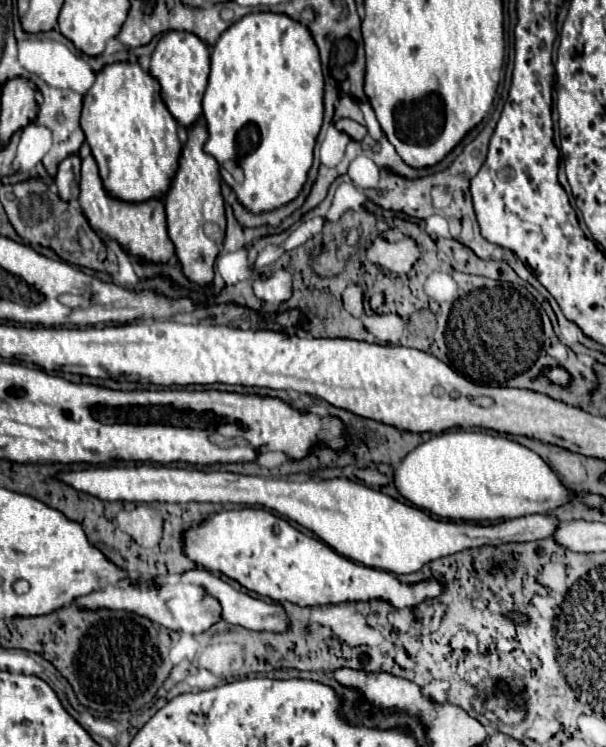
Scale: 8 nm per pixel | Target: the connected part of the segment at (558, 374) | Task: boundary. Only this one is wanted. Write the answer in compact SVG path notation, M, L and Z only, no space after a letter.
M555 366L555 368L549 368L547 370L547 378L555 384L567 384L569 382L569 374L561 368L561 366Z

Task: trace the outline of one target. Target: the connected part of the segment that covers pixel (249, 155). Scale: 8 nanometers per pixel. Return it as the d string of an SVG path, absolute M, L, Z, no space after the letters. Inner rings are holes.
M259 12L259 14L247 14L245 18L241 18L239 22L231 24L223 34L221 38L215 42L215 46L211 48L211 74L209 74L209 84L207 84L207 90L205 90L205 96L203 96L203 114L201 114L207 122L207 142L203 146L203 150L207 154L211 154L217 164L221 166L221 178L225 180L225 184L229 184L229 188L235 192L239 204L247 206L247 210L251 210L251 214L263 214L267 210L275 210L279 206L285 206L287 202L295 200L305 182L307 182L307 172L313 164L313 148L315 148L315 140L317 140L317 134L321 130L321 124L323 124L323 72L321 72L321 62L319 62L319 50L309 34L309 30L295 22L293 18L285 16L285 14L271 14L271 12ZM227 162L237 162L243 170L243 180L237 182L231 172L225 168Z

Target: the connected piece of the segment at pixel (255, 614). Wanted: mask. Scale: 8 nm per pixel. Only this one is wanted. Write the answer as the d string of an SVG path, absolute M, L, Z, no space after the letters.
M191 570L191 572L185 572L181 578L181 582L191 582L191 584L199 584L203 586L211 596L215 596L221 604L221 616L223 620L231 622L231 624L239 624L243 628L249 628L249 630L267 630L267 632L287 632L289 630L289 616L285 612L285 608L281 604L269 604L265 600L257 600L245 592L239 592L235 590L233 586L229 586L227 582L215 578L213 574L209 574L207 570Z

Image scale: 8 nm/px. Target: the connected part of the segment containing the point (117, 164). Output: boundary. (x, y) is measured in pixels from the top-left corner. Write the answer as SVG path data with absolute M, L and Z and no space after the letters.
M117 62L97 72L93 86L87 90L83 100L81 130L91 148L91 154L99 166L103 186L115 194L115 198L127 198L127 202L143 202L143 198L165 198L171 178L175 178L181 144L177 138L177 122L165 108L159 96L159 84L137 62Z

